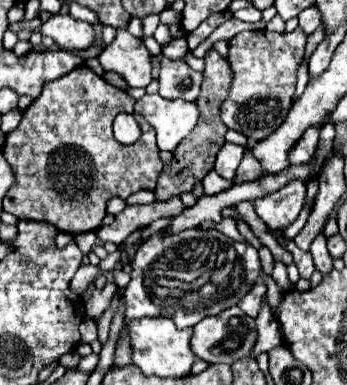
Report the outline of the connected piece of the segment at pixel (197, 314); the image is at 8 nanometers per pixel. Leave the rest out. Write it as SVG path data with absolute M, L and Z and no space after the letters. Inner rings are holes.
M190 228L180 234L166 234L164 230L152 234L136 248L136 256L132 260L132 280L124 288L126 312L124 312L124 326L114 350L114 368L122 368L132 362L132 344L128 334L128 326L132 320L138 320L142 316L164 316L164 318L172 318L176 322L176 328L194 326L206 316L214 316L238 304L238 300L244 298L250 292L250 288L256 284L260 272L262 266L260 266L258 250L248 242L236 242L218 230ZM186 270L192 270L196 278L186 278Z

